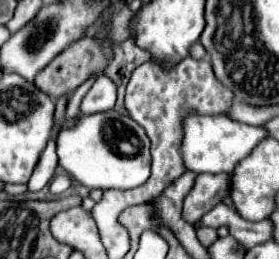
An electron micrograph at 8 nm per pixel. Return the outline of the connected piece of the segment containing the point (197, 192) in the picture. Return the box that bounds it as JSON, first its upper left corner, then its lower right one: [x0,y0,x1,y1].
[183,174,229,224]

